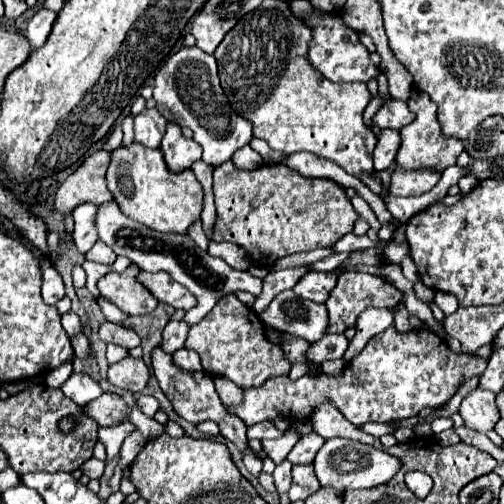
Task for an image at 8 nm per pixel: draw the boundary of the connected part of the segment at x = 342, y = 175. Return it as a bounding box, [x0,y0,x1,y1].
[280,152,392,224]

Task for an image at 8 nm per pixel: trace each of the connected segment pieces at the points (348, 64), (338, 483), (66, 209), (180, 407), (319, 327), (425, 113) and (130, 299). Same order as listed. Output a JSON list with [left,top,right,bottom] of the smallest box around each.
[[304,10,376,82],[314,438,400,492],[54,150,112,218],[152,348,248,450],[260,290,328,342],[396,90,464,172],[98,266,158,316]]

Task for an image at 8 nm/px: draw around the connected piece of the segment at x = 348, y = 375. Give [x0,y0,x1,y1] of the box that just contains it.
[228,326,486,426]

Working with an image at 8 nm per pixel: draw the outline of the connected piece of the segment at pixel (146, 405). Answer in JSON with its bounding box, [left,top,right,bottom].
[136,396,160,418]

